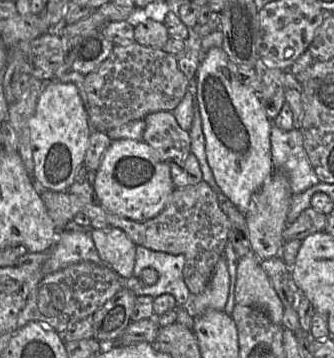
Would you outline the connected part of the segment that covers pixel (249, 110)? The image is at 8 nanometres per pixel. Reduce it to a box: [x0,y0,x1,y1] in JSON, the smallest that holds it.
[195,47,274,214]

